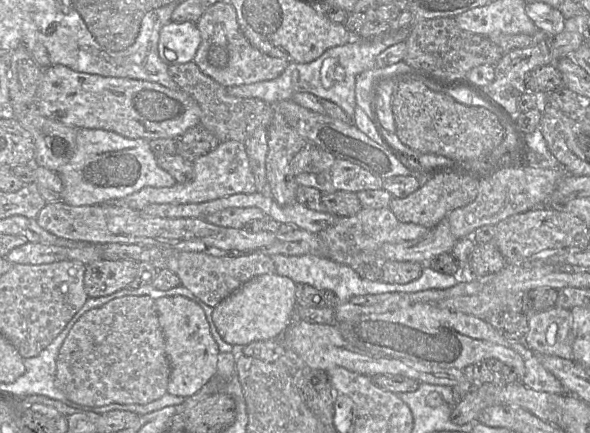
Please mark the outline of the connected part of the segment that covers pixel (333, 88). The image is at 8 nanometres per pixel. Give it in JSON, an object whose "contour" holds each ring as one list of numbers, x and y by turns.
{"contour":[[409,28,398,31,389,30,374,37,357,39,341,46,335,46,325,51,318,59,305,63,290,63,282,74,274,80,253,84,226,87,227,92,235,97,254,98,275,106,278,102,291,100,299,92,311,93,319,98,334,102,353,119,357,107,355,84,356,77,363,71,376,67,376,57,388,47,405,41]]}

